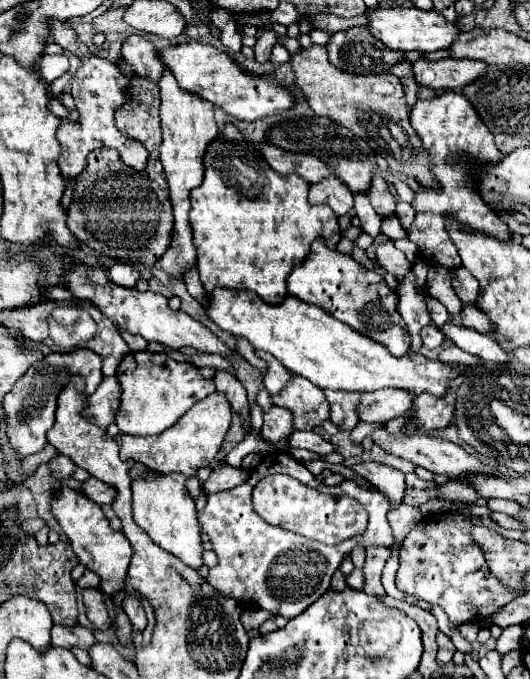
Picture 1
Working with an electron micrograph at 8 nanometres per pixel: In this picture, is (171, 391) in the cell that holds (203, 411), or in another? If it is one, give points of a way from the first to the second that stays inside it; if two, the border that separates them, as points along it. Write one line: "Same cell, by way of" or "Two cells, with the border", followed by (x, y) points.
Two cells, with the border (122, 435), (149, 437), (155, 434), (162, 434), (165, 430), (171, 429), (171, 426), (174, 426), (197, 402), (203, 401), (203, 398), (216, 391)

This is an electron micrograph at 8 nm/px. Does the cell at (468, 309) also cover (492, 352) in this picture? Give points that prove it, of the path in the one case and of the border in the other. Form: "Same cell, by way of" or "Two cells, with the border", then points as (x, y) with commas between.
Two cells, with the border (460, 323), (463, 326), (472, 328), (473, 330), (477, 330), (477, 332), (480, 332), (481, 334), (487, 334), (487, 336), (494, 337)

